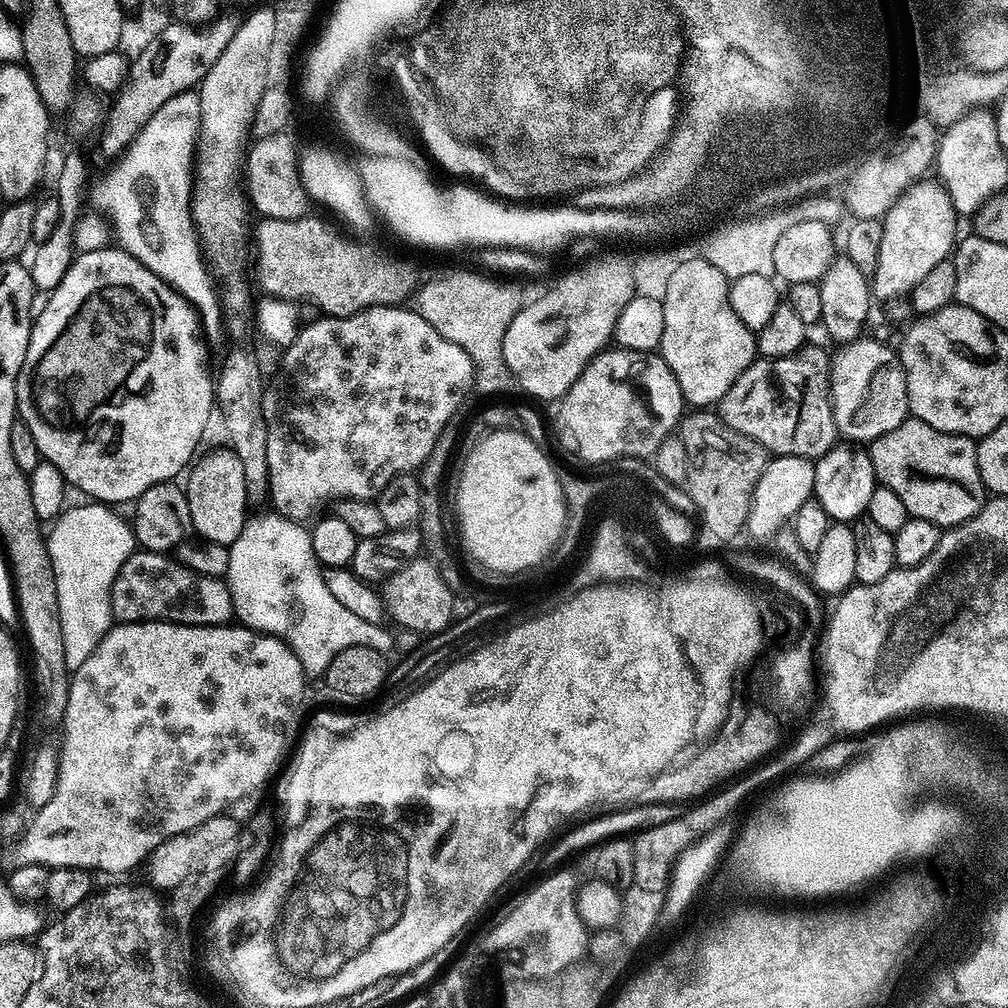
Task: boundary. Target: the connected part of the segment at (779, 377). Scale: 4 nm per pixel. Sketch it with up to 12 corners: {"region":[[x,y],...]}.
{"region":[[757,358],[718,415],[777,456],[837,447],[832,361]]}

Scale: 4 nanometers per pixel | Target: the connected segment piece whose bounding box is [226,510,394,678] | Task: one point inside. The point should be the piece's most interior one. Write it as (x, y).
(277, 586)

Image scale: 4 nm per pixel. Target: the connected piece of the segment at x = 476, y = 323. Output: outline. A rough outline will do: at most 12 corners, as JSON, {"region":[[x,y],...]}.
{"region":[[478,272],[419,285],[418,311],[481,381],[505,375],[520,292]]}

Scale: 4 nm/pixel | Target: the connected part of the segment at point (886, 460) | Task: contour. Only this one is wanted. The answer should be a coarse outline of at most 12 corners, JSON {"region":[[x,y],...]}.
{"region":[[909,418],[871,441],[877,481],[942,530],[984,509],[976,440]]}

